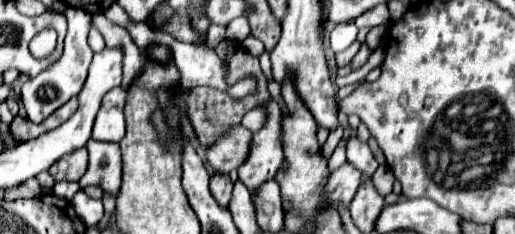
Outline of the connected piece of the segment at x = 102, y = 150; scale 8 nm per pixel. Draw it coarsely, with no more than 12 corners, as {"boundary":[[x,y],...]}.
{"boundary":[[114,142],[86,144],[90,164],[80,186],[118,196],[122,156]]}

